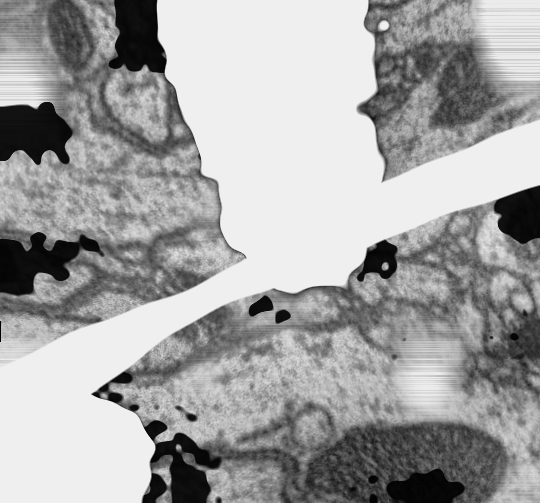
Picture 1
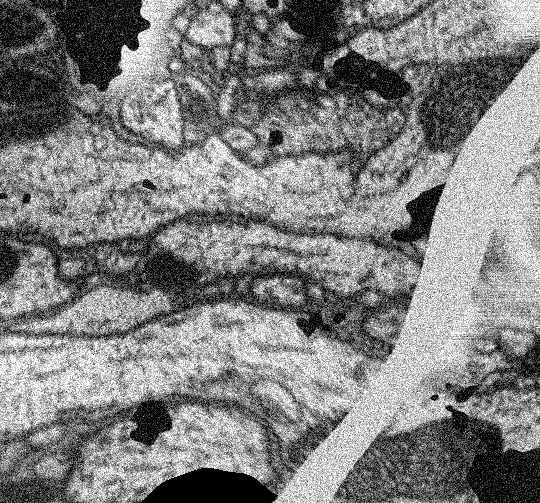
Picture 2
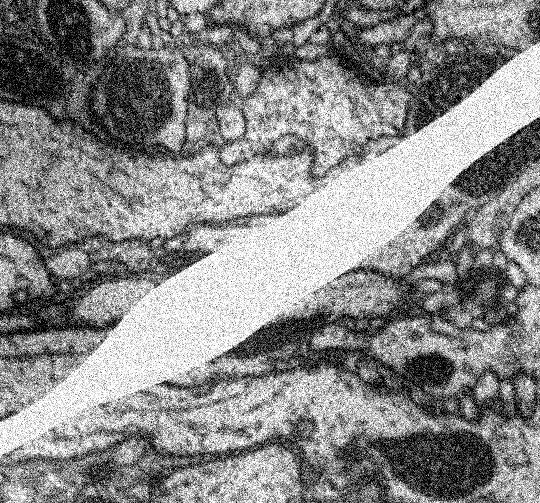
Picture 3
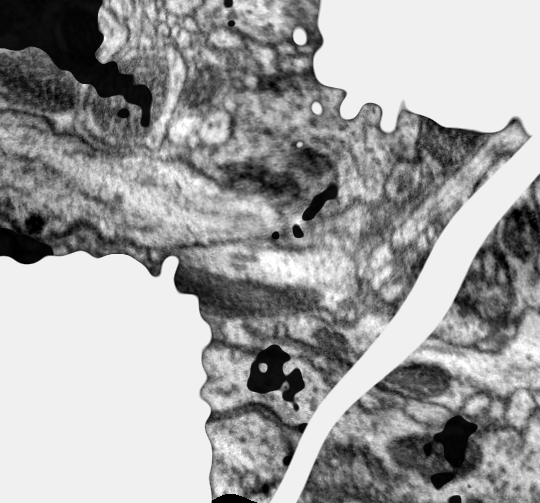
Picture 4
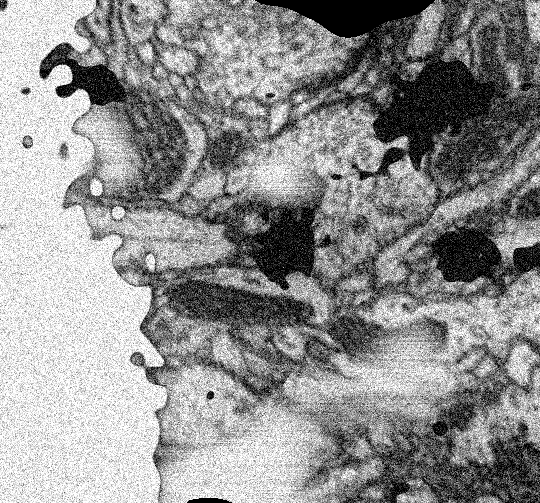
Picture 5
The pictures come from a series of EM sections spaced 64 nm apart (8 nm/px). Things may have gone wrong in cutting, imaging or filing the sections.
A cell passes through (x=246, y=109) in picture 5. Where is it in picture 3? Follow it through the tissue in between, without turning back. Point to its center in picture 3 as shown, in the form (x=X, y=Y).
(x=219, y=35)

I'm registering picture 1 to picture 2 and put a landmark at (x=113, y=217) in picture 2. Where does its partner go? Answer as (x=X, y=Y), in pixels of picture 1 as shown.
(x=95, y=223)

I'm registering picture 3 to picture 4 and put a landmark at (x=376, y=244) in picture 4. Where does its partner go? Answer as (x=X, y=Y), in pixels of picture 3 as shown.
(x=403, y=267)

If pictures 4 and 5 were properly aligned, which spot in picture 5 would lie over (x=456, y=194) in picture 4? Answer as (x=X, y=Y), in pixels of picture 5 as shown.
(x=494, y=196)

